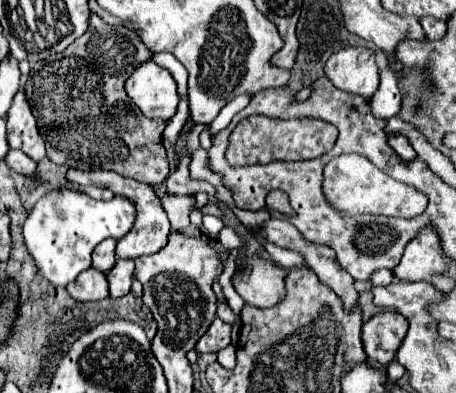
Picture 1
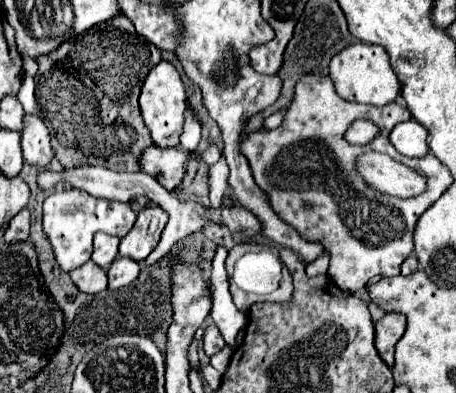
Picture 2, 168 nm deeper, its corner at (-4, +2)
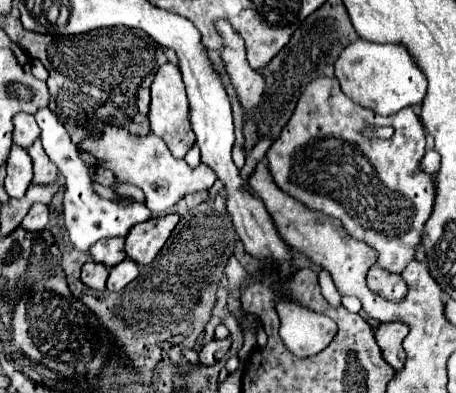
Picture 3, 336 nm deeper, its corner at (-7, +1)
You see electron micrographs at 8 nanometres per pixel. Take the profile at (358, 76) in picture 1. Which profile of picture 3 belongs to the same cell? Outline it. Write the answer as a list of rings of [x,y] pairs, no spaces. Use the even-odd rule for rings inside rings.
[[[356,39],[336,61],[336,77],[346,97],[380,115],[392,115],[404,107],[422,103],[426,95],[426,77],[416,67],[410,53],[396,43],[372,43]]]

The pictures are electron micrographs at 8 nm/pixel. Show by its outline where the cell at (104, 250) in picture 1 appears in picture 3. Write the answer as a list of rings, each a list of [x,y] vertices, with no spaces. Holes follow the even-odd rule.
[[[114,237],[114,239],[100,239],[98,243],[94,243],[90,247],[90,255],[94,261],[106,265],[108,269],[118,265],[120,261],[126,259],[126,251],[124,251],[124,239],[122,237]]]

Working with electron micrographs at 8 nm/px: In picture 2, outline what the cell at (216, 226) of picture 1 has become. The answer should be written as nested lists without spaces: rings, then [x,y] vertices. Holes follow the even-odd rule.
[[[219,246],[217,256],[213,258],[213,272],[211,272],[211,280],[209,280],[209,292],[211,292],[209,318],[221,330],[225,342],[231,348],[235,348],[237,346],[237,334],[245,326],[247,318],[243,312],[239,312],[231,304],[227,272],[225,272],[225,264],[223,264],[225,258],[227,258],[227,250],[223,246]]]

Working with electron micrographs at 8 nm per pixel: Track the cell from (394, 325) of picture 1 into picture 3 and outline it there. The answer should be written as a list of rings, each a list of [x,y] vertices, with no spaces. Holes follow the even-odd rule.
[[[390,321],[390,323],[380,323],[378,331],[376,331],[376,341],[382,349],[384,359],[398,371],[404,367],[404,349],[402,349],[402,341],[408,335],[408,325],[400,323],[400,321]]]

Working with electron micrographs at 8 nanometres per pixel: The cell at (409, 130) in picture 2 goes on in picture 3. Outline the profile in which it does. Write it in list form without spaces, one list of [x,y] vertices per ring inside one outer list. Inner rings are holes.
[[[434,149],[426,151],[426,155],[424,155],[424,159],[422,159],[422,169],[428,171],[428,173],[436,173],[438,165],[440,165],[440,157],[438,157],[438,153],[436,153]]]

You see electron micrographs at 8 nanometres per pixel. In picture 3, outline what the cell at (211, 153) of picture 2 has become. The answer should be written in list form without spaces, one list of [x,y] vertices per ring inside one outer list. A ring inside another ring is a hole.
[[[106,125],[104,133],[100,137],[96,137],[96,139],[88,137],[86,141],[82,141],[82,149],[96,155],[98,159],[102,159],[104,161],[102,165],[106,169],[112,169],[116,173],[116,177],[120,177],[120,181],[140,187],[146,195],[146,207],[154,215],[162,215],[188,193],[210,189],[212,183],[216,181],[216,173],[212,173],[212,169],[208,169],[208,165],[200,163],[196,169],[190,169],[184,159],[172,157],[168,147],[154,133],[142,137],[142,141],[138,141],[138,139],[140,137],[132,137],[128,131],[124,131],[120,127]]]

